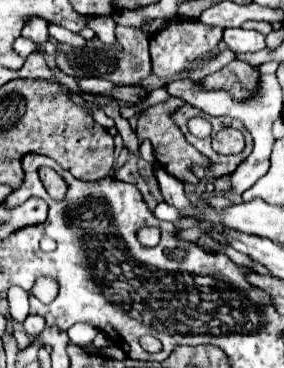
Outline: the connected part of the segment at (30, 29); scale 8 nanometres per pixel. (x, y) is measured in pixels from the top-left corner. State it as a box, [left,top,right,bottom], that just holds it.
[21,16,47,42]

